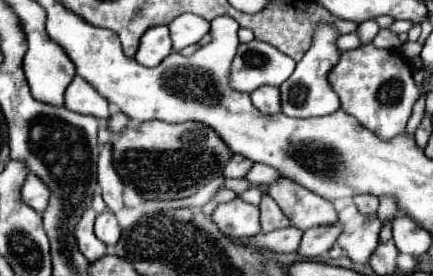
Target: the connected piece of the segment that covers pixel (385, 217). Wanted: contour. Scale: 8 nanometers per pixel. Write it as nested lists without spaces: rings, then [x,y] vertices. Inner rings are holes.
[[[383,196],[381,198],[381,206],[379,206],[379,212],[377,212],[377,216],[379,216],[379,222],[385,226],[393,216],[395,216],[395,212],[397,212],[397,206],[395,206],[395,200],[393,198],[387,198],[387,196]]]

